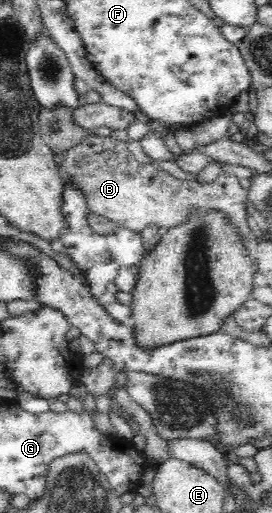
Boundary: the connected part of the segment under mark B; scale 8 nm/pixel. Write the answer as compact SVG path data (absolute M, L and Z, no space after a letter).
M87 136L79 144L71 145L63 150L61 154L56 154L57 158L61 158L57 162L57 173L61 180L70 182L78 192L82 192L84 201L88 209L93 214L101 215L112 222L119 231L135 230L141 232L149 226L149 224L157 224L162 231L169 230L171 226L177 226L179 222L183 222L184 216L193 207L217 207L221 211L225 211L229 215L229 221L238 226L246 243L250 240L247 236L251 232L251 228L247 225L246 214L244 211L244 200L247 199L248 189L241 187L237 179L231 177L224 178L223 175L214 182L205 182L201 184L197 180L178 180L157 168L156 165L143 164L139 162L127 148L128 142L123 140L113 140L109 136Z

